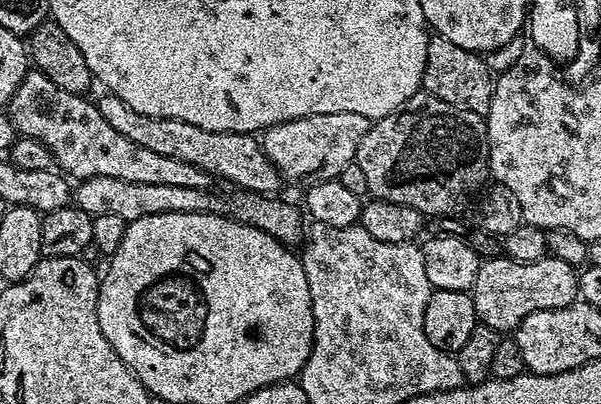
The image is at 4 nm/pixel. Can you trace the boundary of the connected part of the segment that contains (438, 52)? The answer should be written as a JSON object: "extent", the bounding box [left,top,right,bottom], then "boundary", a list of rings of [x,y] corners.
{"extent":[421,37,495,115],"boundary":[[[431,37],[426,46],[426,63],[422,73],[421,89],[425,93],[436,96],[456,108],[464,108],[468,112],[485,115],[490,111],[495,75],[486,67],[486,59],[481,53],[460,48],[460,44],[452,44],[452,40]]]}

